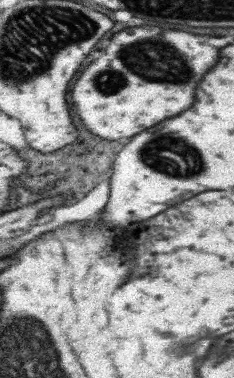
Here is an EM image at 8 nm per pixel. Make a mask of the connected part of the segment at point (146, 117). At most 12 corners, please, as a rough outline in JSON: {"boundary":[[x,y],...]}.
{"boundary":[[160,27],[118,31],[74,81],[108,141],[186,111],[218,49]]}

